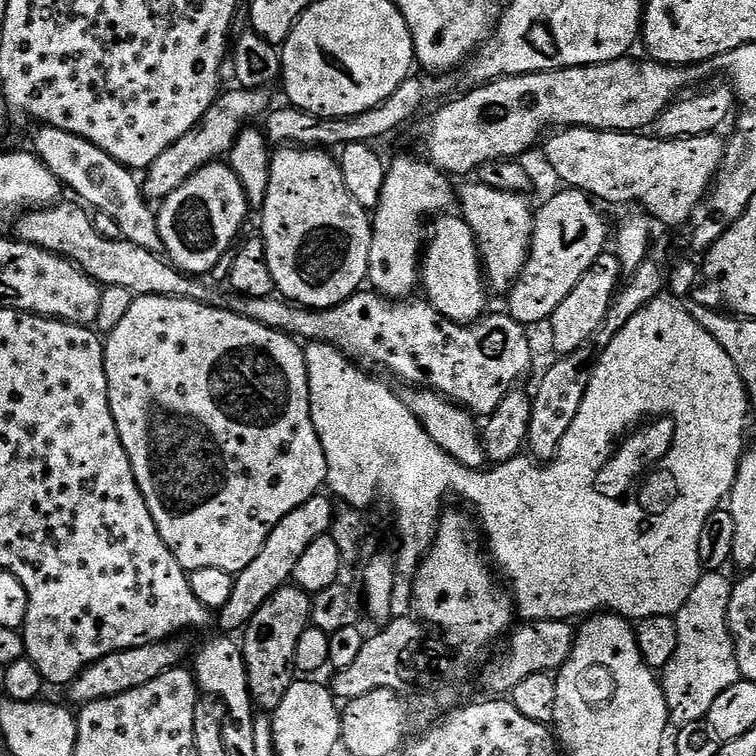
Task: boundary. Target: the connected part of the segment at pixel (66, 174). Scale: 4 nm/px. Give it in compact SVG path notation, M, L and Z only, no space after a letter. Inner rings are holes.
M41 125L37 129L33 151L63 187L69 187L74 195L81 196L76 198L83 201L89 209L110 214L110 218L118 222L118 230L123 239L134 242L134 246L142 246L142 250L164 252L164 243L156 225L156 212L144 195L141 181L133 169L118 163L113 156L106 154L106 150L69 131L48 125Z

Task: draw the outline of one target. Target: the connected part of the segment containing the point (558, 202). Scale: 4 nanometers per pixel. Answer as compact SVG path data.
M565 187L560 191L564 192L550 197L544 209L535 213L528 260L516 283L506 293L507 315L525 326L551 321L554 310L558 310L566 294L582 282L582 274L590 270L594 258L606 250L607 244L604 243L610 240L610 226L608 230L603 214L595 208L593 197L576 188Z

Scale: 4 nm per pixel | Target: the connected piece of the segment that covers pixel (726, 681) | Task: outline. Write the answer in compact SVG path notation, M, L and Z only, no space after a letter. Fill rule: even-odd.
M723 571L704 572L694 590L690 590L690 598L686 598L682 610L674 617L678 626L678 646L674 658L670 658L662 670L662 687L668 719L676 728L705 719L710 706L714 706L714 698L742 679L736 647L728 629L733 581L724 575Z

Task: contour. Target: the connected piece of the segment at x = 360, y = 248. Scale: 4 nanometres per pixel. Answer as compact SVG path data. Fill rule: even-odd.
M277 147L272 152L270 186L259 216L258 232L264 242L270 274L276 283L276 292L283 299L301 308L323 310L346 302L365 287L372 221L369 213L350 198L350 190L346 190L346 182L342 182L342 170L335 155L318 148Z

